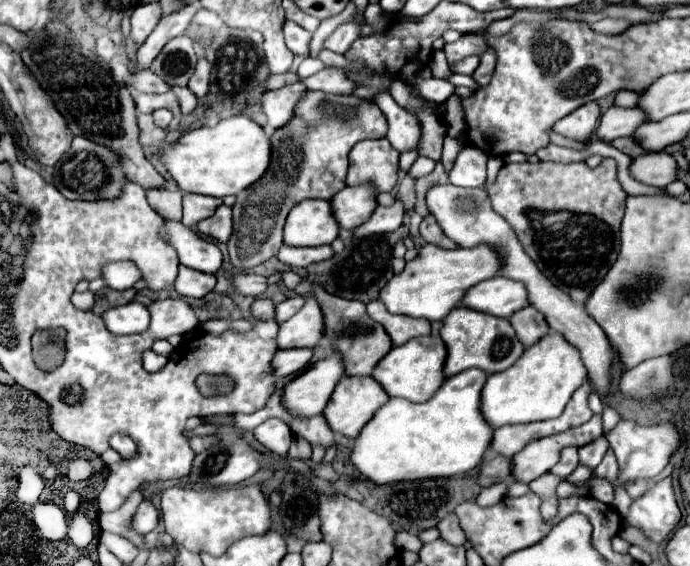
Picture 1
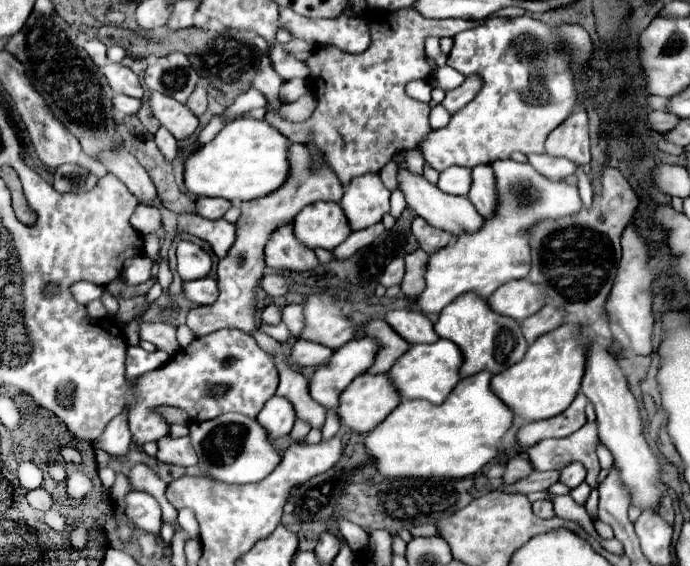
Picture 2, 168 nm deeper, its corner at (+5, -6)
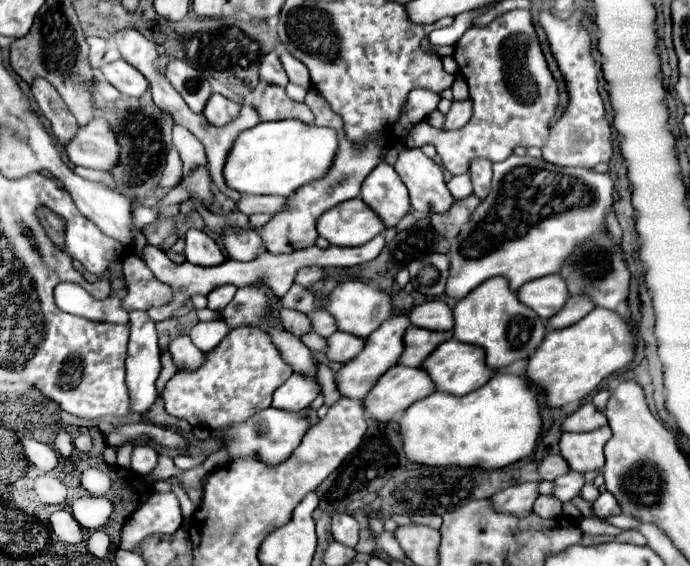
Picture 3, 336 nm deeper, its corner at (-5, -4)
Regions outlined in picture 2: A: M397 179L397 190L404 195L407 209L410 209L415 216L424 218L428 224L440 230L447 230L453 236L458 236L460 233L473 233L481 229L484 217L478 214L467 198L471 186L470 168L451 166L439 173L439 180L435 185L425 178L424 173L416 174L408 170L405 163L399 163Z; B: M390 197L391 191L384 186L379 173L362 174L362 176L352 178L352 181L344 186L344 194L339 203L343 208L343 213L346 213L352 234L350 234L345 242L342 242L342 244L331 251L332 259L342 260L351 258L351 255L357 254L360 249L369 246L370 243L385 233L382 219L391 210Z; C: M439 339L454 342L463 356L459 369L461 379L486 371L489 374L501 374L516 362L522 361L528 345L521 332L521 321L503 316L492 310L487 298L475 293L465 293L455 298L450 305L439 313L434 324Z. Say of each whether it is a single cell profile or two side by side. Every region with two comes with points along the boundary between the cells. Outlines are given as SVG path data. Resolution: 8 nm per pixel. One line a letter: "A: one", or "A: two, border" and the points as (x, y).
A: two, border (436, 185), (445, 193), (464, 195), (466, 197)
B: two, border (381, 221), (366, 227), (352, 231)
C: one

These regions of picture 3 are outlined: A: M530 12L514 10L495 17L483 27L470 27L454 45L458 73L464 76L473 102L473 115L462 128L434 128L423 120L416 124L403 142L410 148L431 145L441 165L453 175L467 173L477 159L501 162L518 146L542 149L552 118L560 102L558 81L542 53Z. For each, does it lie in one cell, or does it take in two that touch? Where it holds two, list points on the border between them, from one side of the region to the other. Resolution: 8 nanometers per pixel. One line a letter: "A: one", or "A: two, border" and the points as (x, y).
A: one

